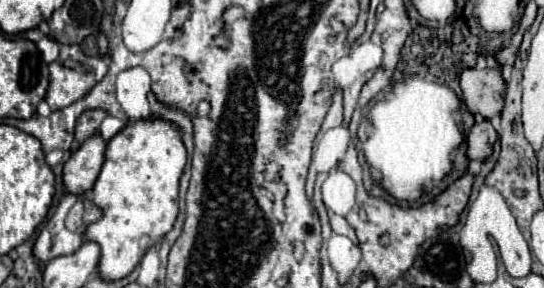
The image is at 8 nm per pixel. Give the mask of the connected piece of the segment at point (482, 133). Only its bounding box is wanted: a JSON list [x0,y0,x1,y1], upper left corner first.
[468,116,496,160]

